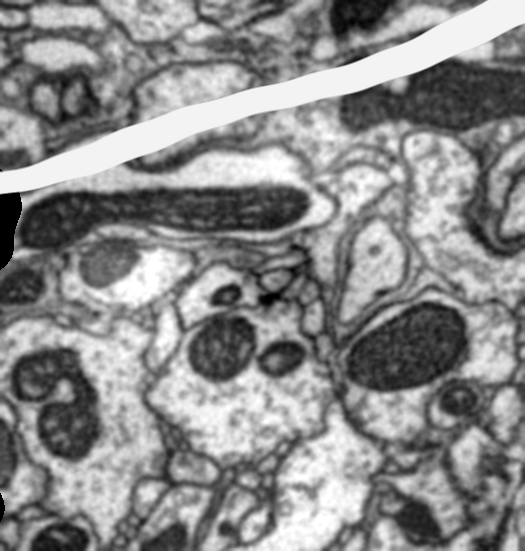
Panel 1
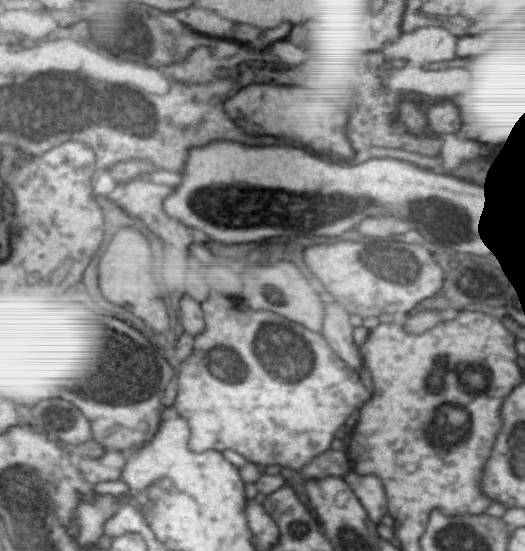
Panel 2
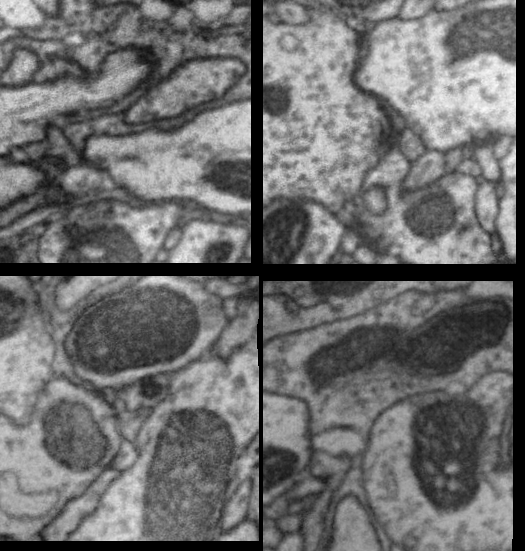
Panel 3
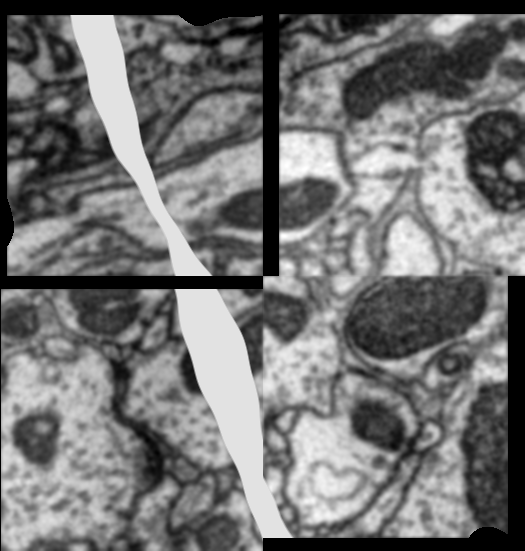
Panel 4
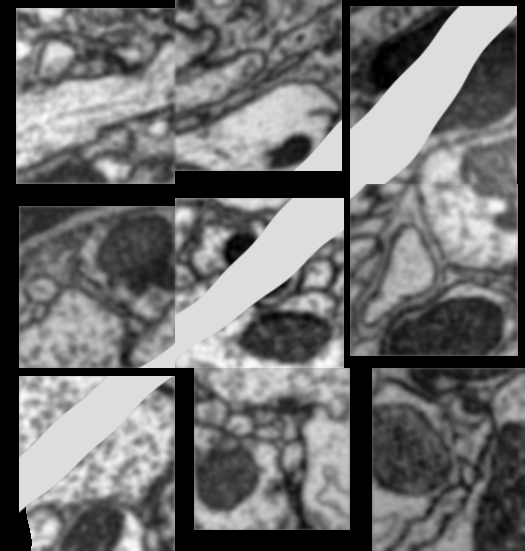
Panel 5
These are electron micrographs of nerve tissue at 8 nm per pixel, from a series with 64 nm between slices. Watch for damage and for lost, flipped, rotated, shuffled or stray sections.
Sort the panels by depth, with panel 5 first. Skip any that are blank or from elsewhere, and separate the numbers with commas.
5, 3, 4, 2, 1

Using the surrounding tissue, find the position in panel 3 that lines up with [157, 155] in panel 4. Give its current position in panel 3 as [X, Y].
[129, 113]

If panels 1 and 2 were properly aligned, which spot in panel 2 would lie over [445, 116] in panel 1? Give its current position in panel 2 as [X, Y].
[51, 131]

